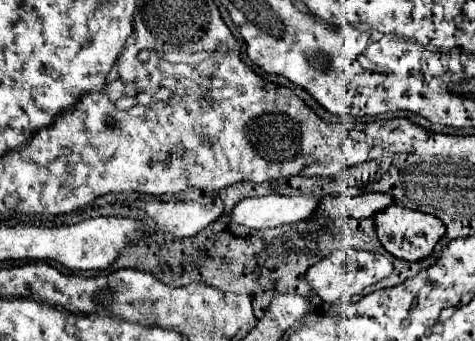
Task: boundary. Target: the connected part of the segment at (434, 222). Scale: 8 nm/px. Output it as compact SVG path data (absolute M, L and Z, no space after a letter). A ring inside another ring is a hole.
M390 204L388 208L376 212L374 214L374 224L376 224L376 234L382 242L382 246L394 258L408 260L408 262L416 262L416 260L422 260L422 258L430 256L432 250L434 250L434 244L446 232L442 220L438 220L430 214L422 214L422 212L416 212L416 210L402 208L398 204Z

